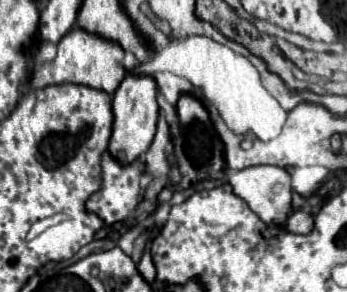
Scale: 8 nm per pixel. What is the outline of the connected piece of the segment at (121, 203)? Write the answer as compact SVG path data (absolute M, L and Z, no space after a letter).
M104 151L102 159L100 159L100 167L102 167L102 185L96 193L92 193L86 201L86 209L90 213L96 213L106 227L124 221L126 217L130 217L136 211L136 203L140 203L140 175L144 173L144 161L136 159L128 165L118 163L108 151Z

